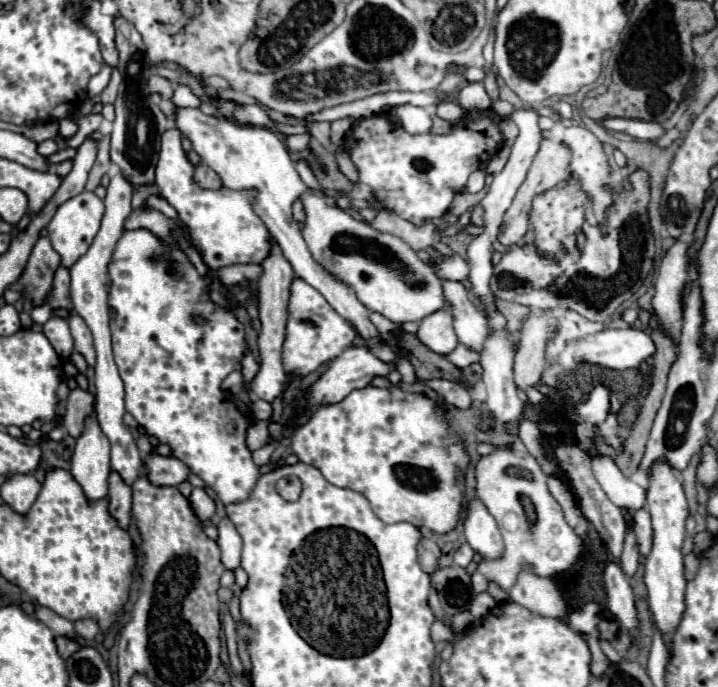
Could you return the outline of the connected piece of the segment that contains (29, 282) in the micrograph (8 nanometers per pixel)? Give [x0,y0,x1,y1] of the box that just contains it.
[19,237,61,307]

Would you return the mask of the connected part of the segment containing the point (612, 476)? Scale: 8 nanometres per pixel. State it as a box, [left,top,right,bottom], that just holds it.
[591,455,645,513]

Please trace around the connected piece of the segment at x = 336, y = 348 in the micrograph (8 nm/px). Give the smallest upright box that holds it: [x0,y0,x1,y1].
[283,279,355,377]

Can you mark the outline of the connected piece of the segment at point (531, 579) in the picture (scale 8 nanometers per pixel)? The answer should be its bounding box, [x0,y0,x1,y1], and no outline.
[509,571,567,619]

